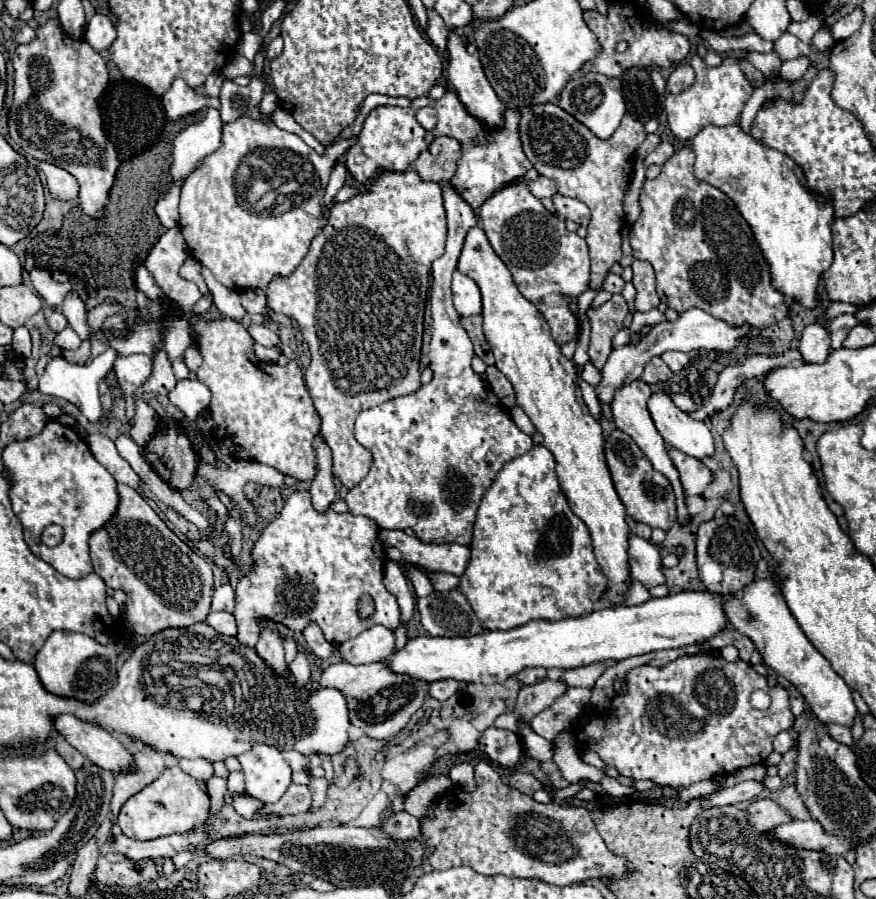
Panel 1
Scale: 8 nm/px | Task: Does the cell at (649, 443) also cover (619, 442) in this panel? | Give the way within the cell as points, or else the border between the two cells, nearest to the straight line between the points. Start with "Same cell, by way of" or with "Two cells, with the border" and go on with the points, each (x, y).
Two cells, with the border (617, 429), (631, 436), (632, 440), (640, 447), (640, 450), (644, 452), (646, 458), (650, 460), (652, 466), (669, 480), (675, 494), (677, 518)

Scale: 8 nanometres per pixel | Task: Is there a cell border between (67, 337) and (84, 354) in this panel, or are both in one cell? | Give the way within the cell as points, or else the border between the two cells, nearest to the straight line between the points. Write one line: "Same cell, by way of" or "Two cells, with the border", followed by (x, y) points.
Two cells, with the border (63, 349), (77, 350), (81, 346), (83, 341)

